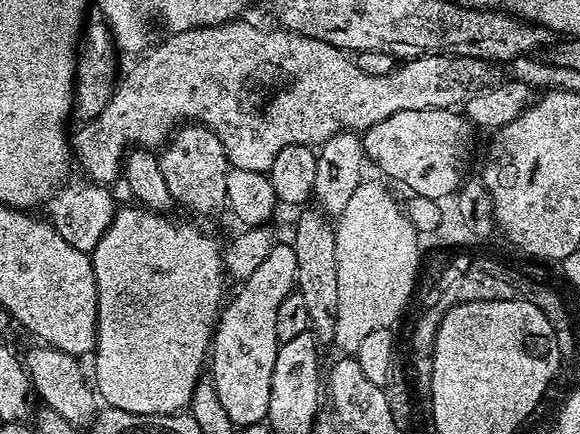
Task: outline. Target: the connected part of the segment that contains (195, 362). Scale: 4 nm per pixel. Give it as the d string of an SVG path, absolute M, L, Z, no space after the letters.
M135 207L136 209L117 208L115 215L112 216L112 222L108 230L102 235L102 239L95 245L91 251L92 266L94 267L94 279L96 280L96 347L94 350L94 358L96 357L96 381L94 377L94 389L98 394L99 400L103 402L107 408L117 409L118 411L134 411L142 415L154 415L155 413L179 413L187 410L192 404L192 396L194 395L194 387L200 381L202 372L206 367L206 358L210 353L212 343L212 335L216 328L216 322L219 318L222 306L226 301L226 293L224 297L224 281L226 282L226 274L224 271L224 254L222 252L221 242L216 242L208 233L203 233L196 225L183 225L180 221L171 221L171 216L163 213L153 213L144 207Z

